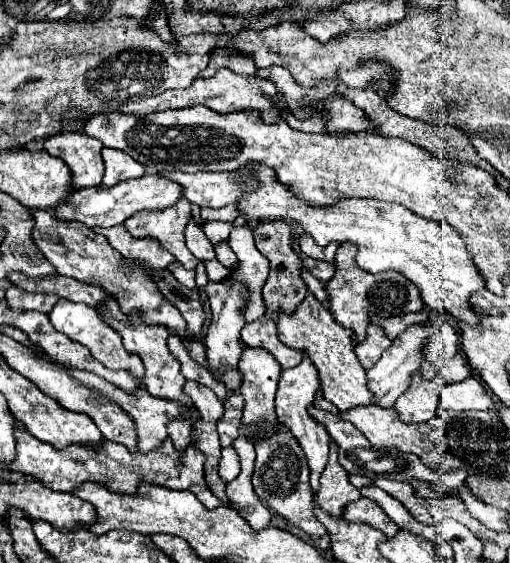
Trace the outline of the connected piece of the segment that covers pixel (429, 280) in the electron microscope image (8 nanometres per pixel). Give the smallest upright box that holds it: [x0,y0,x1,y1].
[237,166,485,326]

